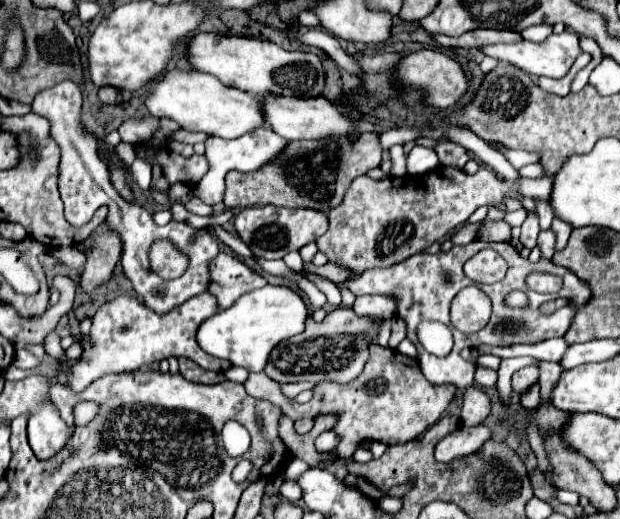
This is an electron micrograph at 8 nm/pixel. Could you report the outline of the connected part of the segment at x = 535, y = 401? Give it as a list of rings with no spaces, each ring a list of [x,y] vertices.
[[[535,384],[530,388],[530,392],[528,394],[524,394],[522,398],[522,404],[524,404],[524,408],[536,408],[536,406],[540,406],[542,404],[542,398],[540,398],[540,386],[538,384]]]

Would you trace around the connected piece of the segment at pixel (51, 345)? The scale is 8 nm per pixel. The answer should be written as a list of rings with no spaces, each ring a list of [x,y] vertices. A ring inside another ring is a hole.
[[[52,330],[52,332],[44,338],[44,348],[46,348],[46,352],[48,352],[50,356],[54,356],[54,358],[64,356],[64,348],[60,346],[60,336],[58,336],[56,330]]]

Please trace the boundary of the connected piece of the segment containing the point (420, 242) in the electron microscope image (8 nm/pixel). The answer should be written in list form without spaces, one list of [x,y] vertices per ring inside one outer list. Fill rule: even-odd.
[[[438,168],[430,174],[422,174],[422,176],[402,176],[402,178],[384,178],[384,180],[372,180],[370,176],[360,176],[352,182],[352,186],[348,188],[348,194],[344,198],[344,202],[338,208],[332,208],[328,212],[328,232],[322,234],[316,244],[318,250],[326,254],[328,262],[340,264],[342,268],[352,270],[354,274],[352,278],[362,276],[366,270],[372,268],[388,268],[394,266],[398,262],[404,262],[406,258],[424,252],[424,248],[432,246],[434,242],[442,240],[450,230],[456,230],[456,226],[466,224],[466,220],[480,208],[480,206],[490,206],[494,202],[502,202],[504,196],[518,196],[518,192],[522,192],[524,196],[536,196],[542,200],[550,200],[552,194],[552,178],[536,178],[536,180],[528,180],[528,178],[520,178],[518,184],[500,180],[492,170],[480,168],[474,176],[464,174],[458,168]]]

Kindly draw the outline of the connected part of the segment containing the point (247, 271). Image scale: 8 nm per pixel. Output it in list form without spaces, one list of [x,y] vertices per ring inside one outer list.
[[[222,252],[220,258],[216,258],[216,262],[212,262],[210,276],[212,276],[212,286],[208,290],[216,294],[220,308],[230,308],[246,292],[268,284],[264,276],[256,274],[242,260],[226,252]]]

